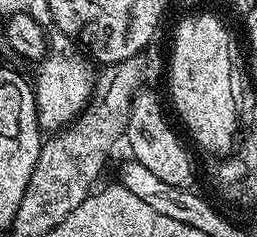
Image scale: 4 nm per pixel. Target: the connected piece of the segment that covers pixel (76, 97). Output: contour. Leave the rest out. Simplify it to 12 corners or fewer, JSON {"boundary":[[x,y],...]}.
{"boundary":[[48,33],[32,81],[37,122],[68,128],[93,99],[95,68],[71,37]]}

